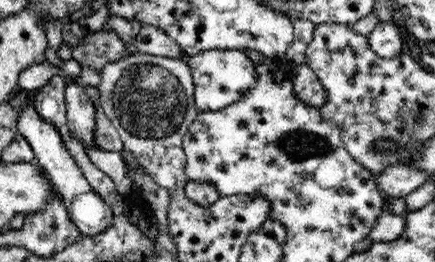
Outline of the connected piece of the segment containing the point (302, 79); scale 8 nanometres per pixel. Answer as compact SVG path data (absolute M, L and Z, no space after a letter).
M305 63L305 65L299 65L291 71L293 75L293 89L295 89L295 95L305 103L305 105L311 105L311 107L321 107L323 101L325 101L325 89L321 85L321 81L317 79L317 75L313 73L313 69Z

